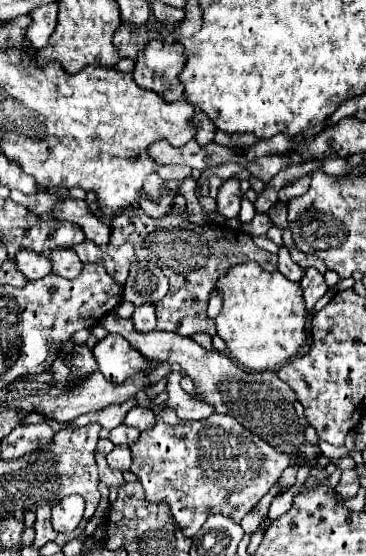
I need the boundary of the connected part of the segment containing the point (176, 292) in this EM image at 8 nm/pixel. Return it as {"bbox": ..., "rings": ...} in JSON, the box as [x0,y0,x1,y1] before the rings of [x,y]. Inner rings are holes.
{"bbox":[73,197,277,337],"rings":[[[179,197],[175,203],[175,209],[161,219],[147,217],[139,207],[127,207],[111,219],[111,237],[107,245],[95,245],[85,239],[81,245],[73,247],[73,251],[83,263],[101,261],[107,273],[121,285],[127,279],[129,263],[135,263],[137,259],[157,263],[165,271],[165,277],[169,277],[171,285],[167,297],[161,299],[161,305],[157,303],[157,329],[177,331],[187,337],[195,333],[213,333],[213,319],[207,315],[207,305],[217,277],[243,261],[257,261],[267,271],[277,271],[277,255],[259,249],[247,233],[227,227],[197,227],[187,223],[179,213],[185,201]]]}

